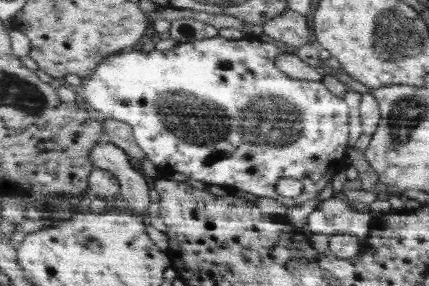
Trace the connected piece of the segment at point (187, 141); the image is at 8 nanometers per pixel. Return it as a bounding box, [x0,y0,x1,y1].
[77,36,350,207]

